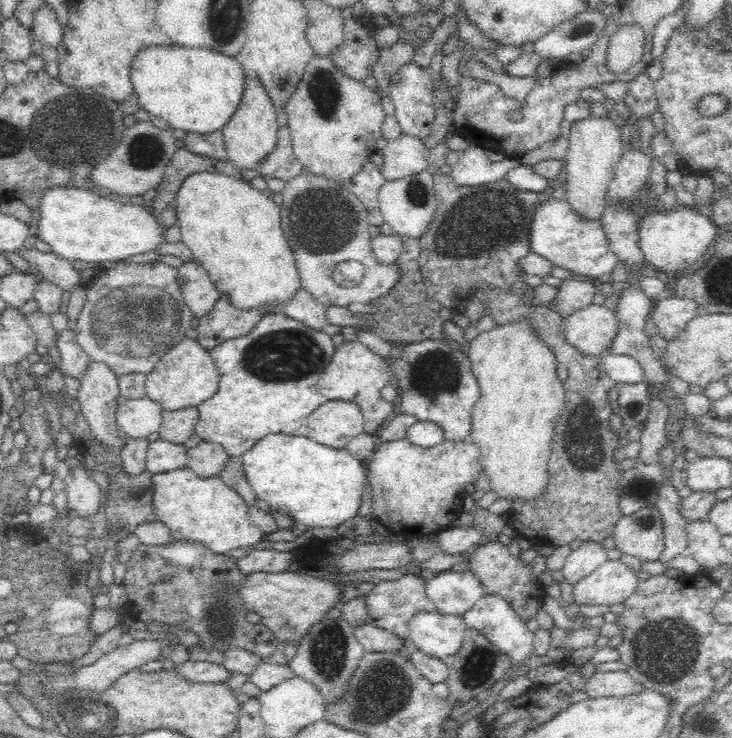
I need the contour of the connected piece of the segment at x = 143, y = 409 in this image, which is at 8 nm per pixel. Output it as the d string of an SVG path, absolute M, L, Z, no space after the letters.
M145 396L134 400L120 400L117 408L117 429L126 438L146 439L150 434L159 433L162 422L161 406Z

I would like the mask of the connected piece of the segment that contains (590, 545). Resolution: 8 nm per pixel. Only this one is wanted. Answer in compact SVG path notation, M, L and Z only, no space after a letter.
M583 540L582 544L567 556L561 568L564 581L574 586L608 560L606 553L607 550L601 542Z

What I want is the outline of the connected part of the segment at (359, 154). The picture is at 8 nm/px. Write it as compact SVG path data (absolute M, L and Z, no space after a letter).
M318 55L309 60L296 90L285 102L283 111L288 116L287 127L292 147L296 159L303 165L303 171L328 178L340 185L356 176L369 161L370 154L377 150L376 140L381 136L380 128L385 118L380 95L374 88L366 87L363 81L345 75L332 60Z

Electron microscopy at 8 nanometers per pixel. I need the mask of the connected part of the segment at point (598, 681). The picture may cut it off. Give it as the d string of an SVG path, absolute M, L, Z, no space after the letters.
M596 672L584 684L588 697L619 698L634 694L634 680L626 672Z

